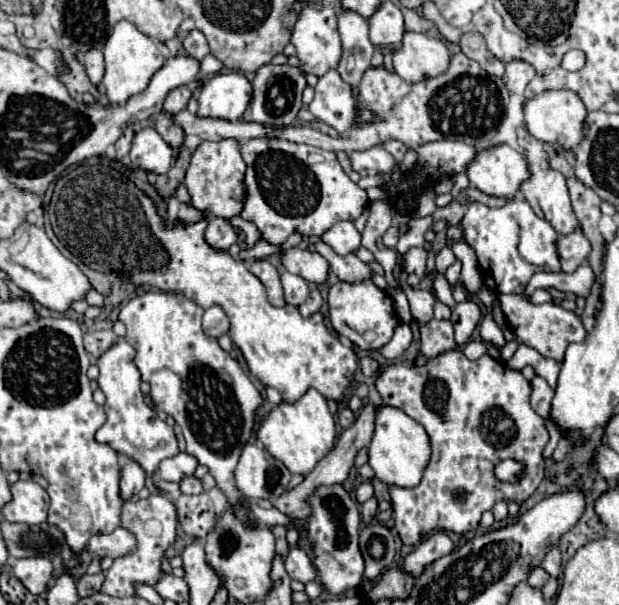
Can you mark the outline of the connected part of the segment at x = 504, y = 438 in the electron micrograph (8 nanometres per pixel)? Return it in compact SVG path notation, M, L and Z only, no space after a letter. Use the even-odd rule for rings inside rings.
M449 350L427 360L427 364L423 366L415 364L415 360L389 364L381 368L381 372L375 376L375 386L383 398L383 404L397 406L415 422L419 422L431 442L431 460L423 470L423 480L415 488L389 488L395 528L405 544L417 544L421 536L431 530L445 530L455 534L475 530L479 526L481 514L485 510L491 510L495 502L515 500L521 504L541 484L545 470L543 448L549 442L549 434L543 424L543 418L529 404L531 386L519 370L509 370L507 364L493 360L489 354L483 354L477 360L469 360L463 356L461 350ZM505 458L523 460L523 484L499 486L497 478L493 476L493 466Z

